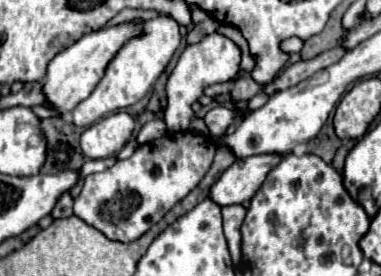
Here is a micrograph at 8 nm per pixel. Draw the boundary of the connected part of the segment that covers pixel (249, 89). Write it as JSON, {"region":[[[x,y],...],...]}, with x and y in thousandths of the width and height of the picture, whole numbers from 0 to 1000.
{"region":[[[638,279],[638,286],[617,293],[617,315],[606,322],[612,366],[654,366],[675,337],[680,337],[680,308],[659,279]]]}

